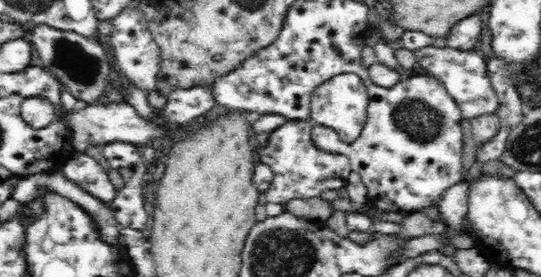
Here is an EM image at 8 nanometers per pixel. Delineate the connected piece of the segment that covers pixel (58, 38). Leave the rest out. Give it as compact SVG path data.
M45 25L29 28L28 37L33 49L37 51L43 68L56 76L63 88L75 96L81 105L91 104L105 91L111 75L110 53L101 41L85 38L69 31L60 31Z

